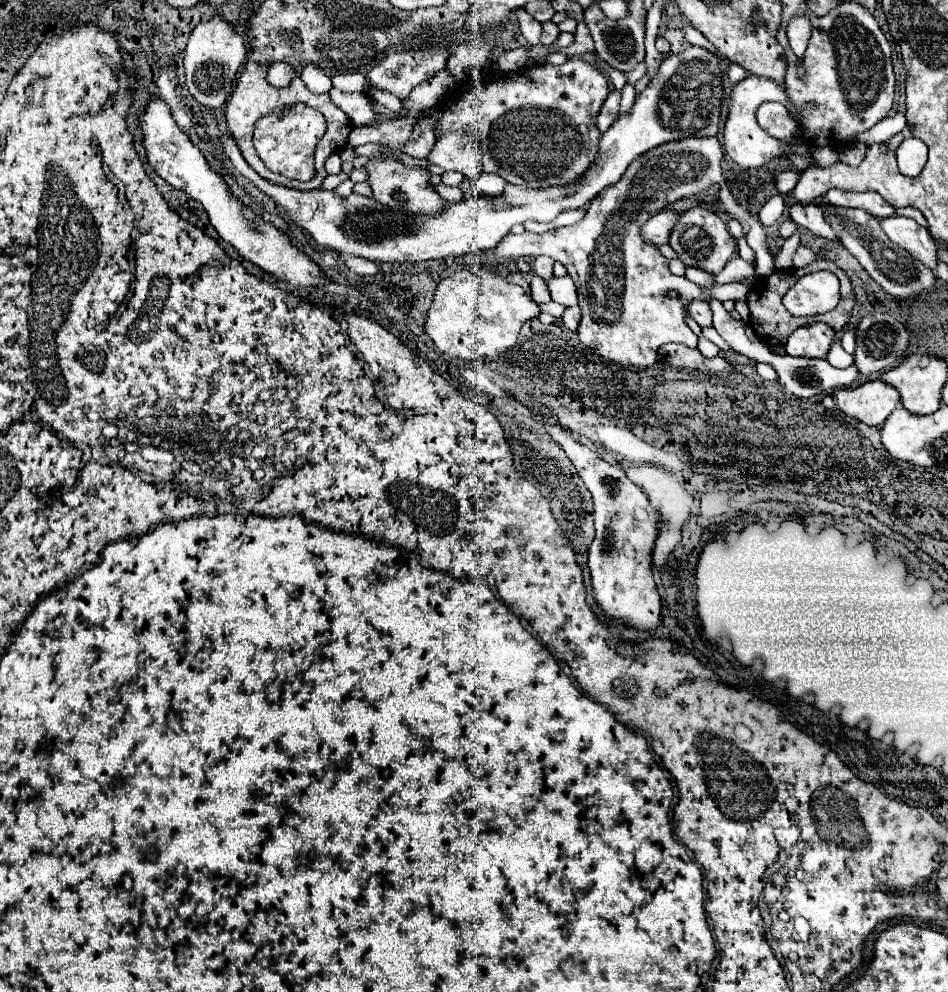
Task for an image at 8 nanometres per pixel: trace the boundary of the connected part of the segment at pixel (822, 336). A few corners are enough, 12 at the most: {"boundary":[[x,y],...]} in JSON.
{"boundary":[[824,322],[794,330],[790,356],[826,358],[834,330]]}

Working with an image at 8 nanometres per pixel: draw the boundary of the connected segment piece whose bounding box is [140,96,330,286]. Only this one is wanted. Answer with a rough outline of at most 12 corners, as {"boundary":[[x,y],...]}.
{"boundary":[[156,96],[148,162],[200,202],[244,260],[294,286],[330,284],[286,232],[232,196]]}

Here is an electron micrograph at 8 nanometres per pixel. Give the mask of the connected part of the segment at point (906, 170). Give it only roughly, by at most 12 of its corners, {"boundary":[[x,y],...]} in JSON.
{"boundary":[[908,138],[896,149],[899,171],[908,178],[922,172],[928,148]]}

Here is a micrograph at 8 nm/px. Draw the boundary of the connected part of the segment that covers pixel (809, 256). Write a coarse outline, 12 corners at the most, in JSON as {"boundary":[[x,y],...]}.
{"boundary":[[798,246],[792,256],[794,268],[818,260],[808,246]]}

